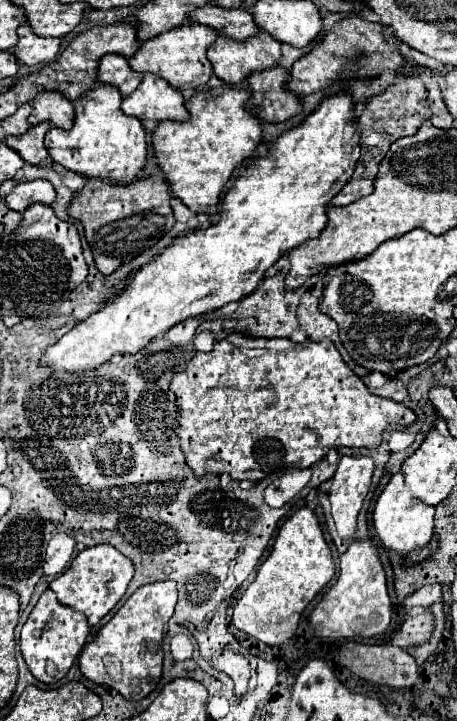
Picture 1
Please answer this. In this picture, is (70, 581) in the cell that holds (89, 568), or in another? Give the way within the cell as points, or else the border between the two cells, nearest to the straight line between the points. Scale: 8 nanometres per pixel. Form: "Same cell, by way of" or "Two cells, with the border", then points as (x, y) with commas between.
Same cell, by way of (77, 572)

